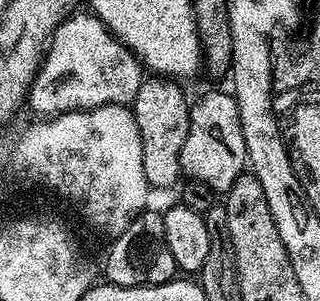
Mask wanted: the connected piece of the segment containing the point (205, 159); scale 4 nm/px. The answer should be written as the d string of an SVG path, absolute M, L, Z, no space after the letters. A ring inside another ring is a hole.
M232 92L209 93L192 102L189 111L189 130L181 152L181 171L190 181L205 183L214 194L229 192L231 183L246 172L247 154L237 98Z

